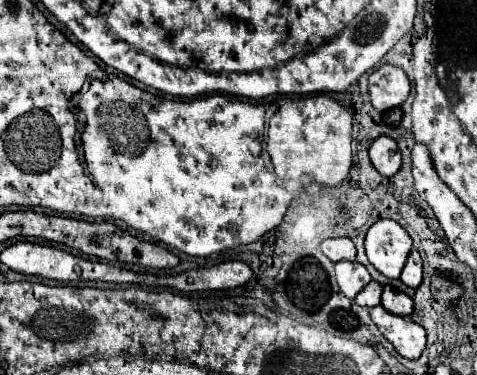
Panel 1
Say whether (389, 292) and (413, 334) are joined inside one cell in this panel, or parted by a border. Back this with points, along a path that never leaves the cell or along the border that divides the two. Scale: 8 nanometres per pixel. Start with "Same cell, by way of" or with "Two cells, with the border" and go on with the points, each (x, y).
Two cells, with the border (381, 304), (384, 306), (384, 309), (386, 309), (386, 311), (394, 313), (394, 315), (400, 315), (400, 317), (407, 318), (410, 317)

